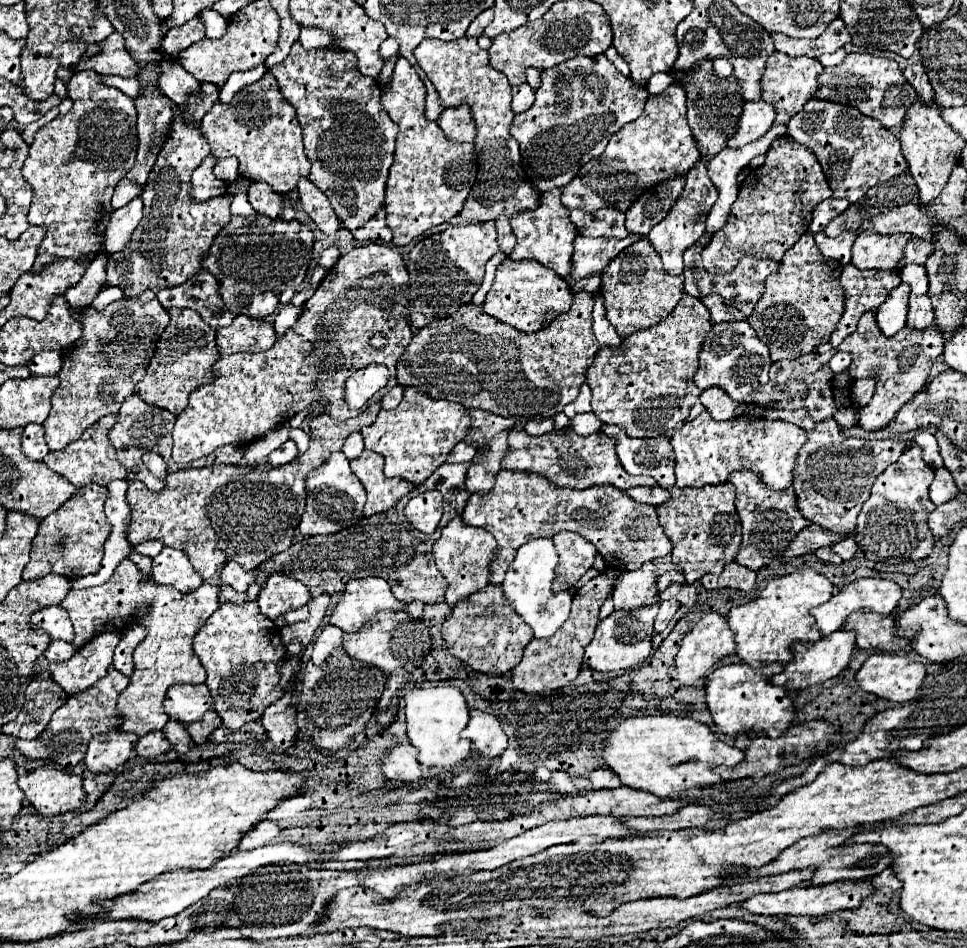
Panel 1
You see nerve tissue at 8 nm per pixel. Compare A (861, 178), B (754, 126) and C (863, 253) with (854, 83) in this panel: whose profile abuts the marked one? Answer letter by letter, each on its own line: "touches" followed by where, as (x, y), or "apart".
A: touches (856, 108)
B: apart
C: apart

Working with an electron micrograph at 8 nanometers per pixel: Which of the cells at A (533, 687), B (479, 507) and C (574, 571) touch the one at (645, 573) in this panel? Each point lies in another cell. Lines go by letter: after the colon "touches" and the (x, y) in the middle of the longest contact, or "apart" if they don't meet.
A: touches (614, 585)
B: touches (635, 569)
C: apart

